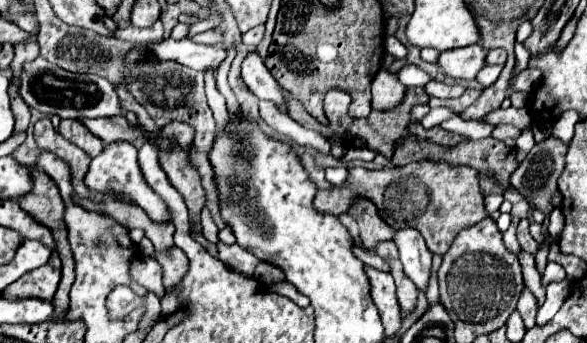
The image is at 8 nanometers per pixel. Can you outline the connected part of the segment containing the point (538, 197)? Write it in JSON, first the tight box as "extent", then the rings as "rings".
{"extent":[511,137,567,233],"rings":[[[547,137],[543,143],[537,143],[529,155],[519,163],[517,171],[511,175],[511,185],[527,199],[533,201],[537,205],[537,209],[545,211],[545,221],[543,221],[543,229],[548,233],[547,225],[549,225],[549,213],[553,211],[549,199],[551,195],[557,191],[557,179],[565,167],[565,153],[567,153],[567,145],[557,139],[557,137]]]}

